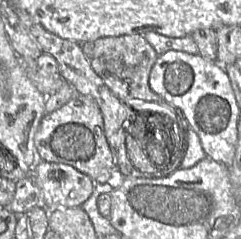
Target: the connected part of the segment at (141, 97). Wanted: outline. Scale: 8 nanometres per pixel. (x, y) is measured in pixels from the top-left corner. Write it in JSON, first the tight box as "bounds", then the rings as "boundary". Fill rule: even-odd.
{"bounds":[81,35,178,114],"boundary":[[[142,35],[104,37],[81,45],[83,53],[89,60],[93,70],[121,102],[135,108],[146,102],[154,102],[166,108],[169,114],[172,114],[172,111],[175,113],[178,111],[153,92],[149,86],[149,74],[159,55]]]}

